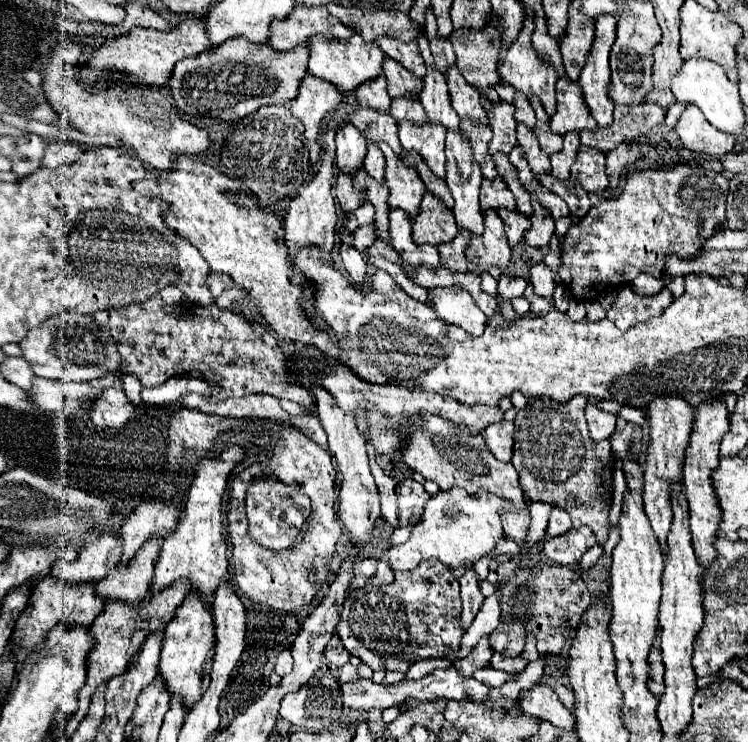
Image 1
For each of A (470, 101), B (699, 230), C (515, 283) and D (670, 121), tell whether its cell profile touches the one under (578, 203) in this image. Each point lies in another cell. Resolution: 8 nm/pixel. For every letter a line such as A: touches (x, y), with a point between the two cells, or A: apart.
A: apart
B: touches (587, 211)
C: apart
D: apart

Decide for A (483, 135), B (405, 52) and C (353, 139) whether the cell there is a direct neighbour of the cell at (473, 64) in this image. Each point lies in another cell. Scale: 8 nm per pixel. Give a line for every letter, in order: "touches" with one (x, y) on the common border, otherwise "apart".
A: apart
B: apart
C: apart

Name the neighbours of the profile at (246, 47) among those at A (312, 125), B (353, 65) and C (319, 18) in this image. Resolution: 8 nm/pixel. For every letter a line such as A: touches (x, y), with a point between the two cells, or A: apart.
A: touches (297, 89)
B: touches (308, 58)
C: touches (283, 50)

